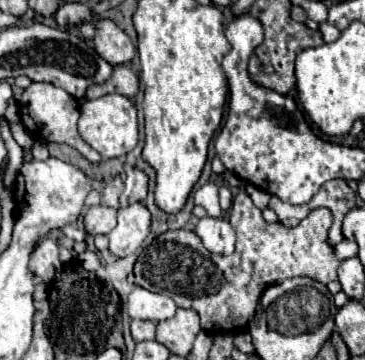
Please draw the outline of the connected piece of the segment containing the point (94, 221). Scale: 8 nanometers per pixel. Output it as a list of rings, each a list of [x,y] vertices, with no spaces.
[[[92,206],[86,210],[84,226],[90,236],[108,234],[116,226],[116,208],[108,206]]]

